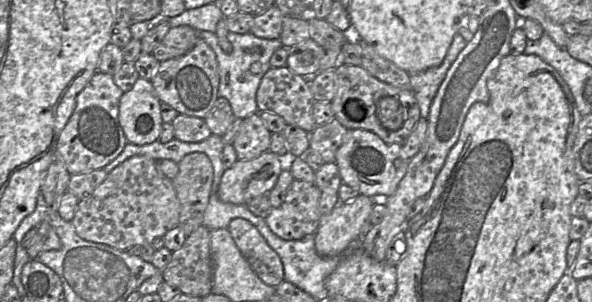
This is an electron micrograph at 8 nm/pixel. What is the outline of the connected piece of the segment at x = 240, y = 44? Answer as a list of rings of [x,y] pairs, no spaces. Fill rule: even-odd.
[[[197,31],[199,38],[204,40],[214,51],[218,64],[219,87],[218,96],[226,98],[232,108],[235,118],[246,119],[247,117],[258,113],[256,94],[263,76],[271,68],[270,59],[272,54],[282,48],[279,39],[268,40],[258,38],[252,33],[238,34],[228,32],[228,39],[233,45],[233,52],[225,53],[218,43],[216,33],[209,31]],[[260,62],[262,69],[260,73],[252,73],[250,67],[253,63]]]

